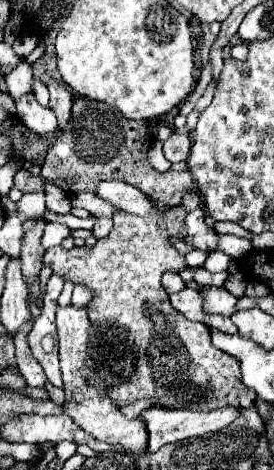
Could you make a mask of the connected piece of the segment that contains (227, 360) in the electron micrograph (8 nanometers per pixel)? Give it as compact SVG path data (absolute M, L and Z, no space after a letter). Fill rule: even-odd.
M155 205L147 217L137 217L137 215L131 215L125 211L115 211L111 233L105 239L99 239L95 243L95 247L91 247L91 249L73 247L71 251L67 251L63 247L51 247L45 251L43 263L51 265L53 273L61 275L63 279L87 285L95 293L93 301L87 305L91 323L107 323L107 321L115 323L115 325L123 327L127 331L127 337L133 341L135 355L137 355L135 373L129 377L127 383L119 383L109 389L109 397L119 407L129 405L131 401L137 401L143 397L153 397L159 401L157 405L173 409L173 389L196 389L204 395L199 397L195 393L187 405L191 409L193 409L193 405L197 405L203 411L227 407L227 405L245 409L245 407L253 405L257 395L253 393L253 389L243 385L239 363L231 355L227 355L221 349L211 345L211 333L203 323L189 321L189 319L185 319L183 313L175 311L169 303L169 295L161 287L163 273L167 273L167 271L177 273L177 269L181 273L183 269L187 269L185 255L173 247L175 241L185 241L185 215L187 215L187 211L183 209L183 205L173 205L173 207L171 205L167 205L167 207ZM193 371L201 371L199 373L199 387L193 385Z

